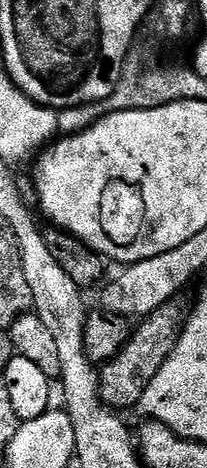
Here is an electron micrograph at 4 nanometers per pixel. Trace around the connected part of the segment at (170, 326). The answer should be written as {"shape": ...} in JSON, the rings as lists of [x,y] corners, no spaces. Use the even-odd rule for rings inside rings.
{"shape":[[[173,300],[143,319],[133,329],[119,356],[99,367],[100,394],[104,397],[104,403],[113,410],[125,412],[124,410],[130,409],[131,406],[132,409],[139,407],[150,380],[158,376],[162,364],[166,364],[168,357],[174,352],[176,341],[180,339],[186,321],[186,310],[183,310],[178,303],[179,301]]]}

